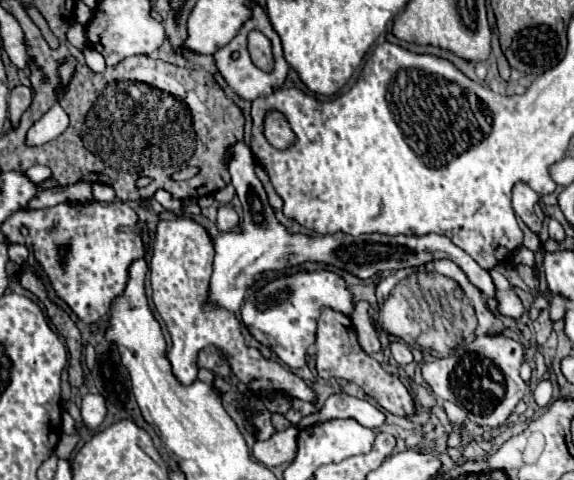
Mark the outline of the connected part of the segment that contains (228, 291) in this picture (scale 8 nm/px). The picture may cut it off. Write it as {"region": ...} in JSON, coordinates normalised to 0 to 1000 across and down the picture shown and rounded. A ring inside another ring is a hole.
{"region":[[[425,296],[408,300],[401,313],[401,367],[411,392],[411,404],[425,433],[422,475],[418,483],[394,483],[373,500],[376,538],[373,538],[373,571],[366,583],[366,629],[394,642],[401,650],[415,650],[422,625],[432,604],[453,588],[467,567],[495,571],[533,546],[561,550],[568,563],[582,567],[610,567],[627,583],[641,583],[659,567],[672,563],[700,563],[700,558],[732,558],[756,542],[787,542],[815,583],[847,617],[861,617],[861,588],[840,554],[826,538],[819,538],[805,517],[798,517],[784,496],[767,488],[742,492],[669,492],[669,488],[631,488],[610,492],[599,483],[571,488],[571,492],[537,492],[502,483],[481,454],[477,438],[467,425],[463,396],[443,358],[443,321]]]}

